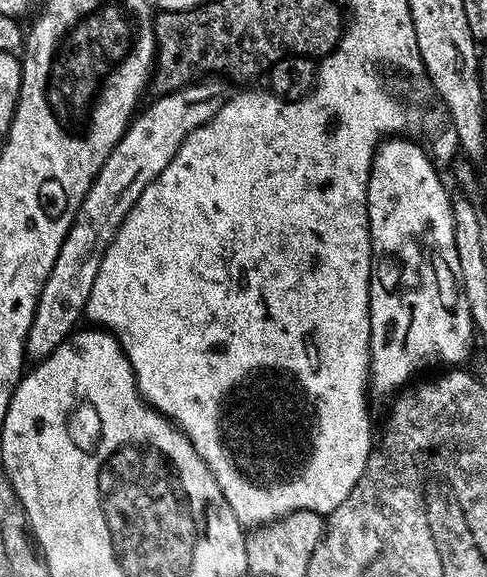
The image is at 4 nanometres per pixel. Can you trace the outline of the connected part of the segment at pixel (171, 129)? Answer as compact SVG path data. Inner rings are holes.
M212 75L193 85L186 85L183 89L156 96L156 101L148 109L140 108L131 118L127 134L115 144L109 159L105 159L101 171L93 179L65 235L65 243L61 243L61 251L57 251L53 271L49 271L45 287L41 287L33 323L27 336L26 356L32 362L44 361L61 342L76 332L80 324L78 321L84 320L87 300L93 291L101 259L113 243L121 223L127 218L137 199L141 199L145 187L149 187L149 183L153 183L153 179L161 175L169 159L177 155L183 140L197 127L211 121L213 115L217 115L229 96L226 84L228 85L226 80Z

